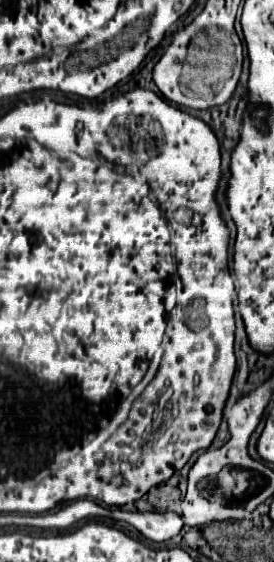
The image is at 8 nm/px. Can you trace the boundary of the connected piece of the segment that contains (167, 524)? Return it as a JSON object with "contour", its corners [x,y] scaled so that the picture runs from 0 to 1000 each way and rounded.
{"contour":[[[500,911],[500,943],[558,964],[602,964],[661,940],[668,925],[639,911]]]}

